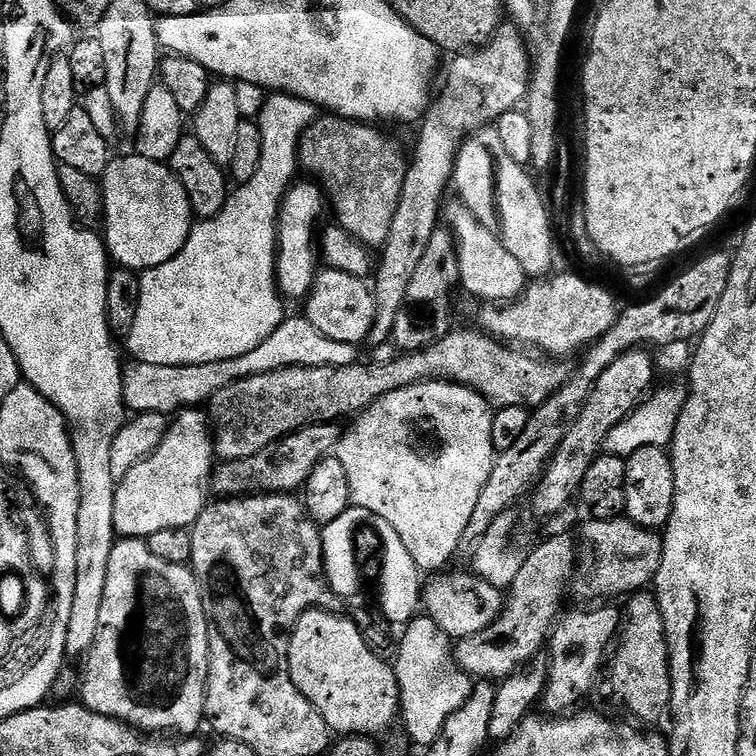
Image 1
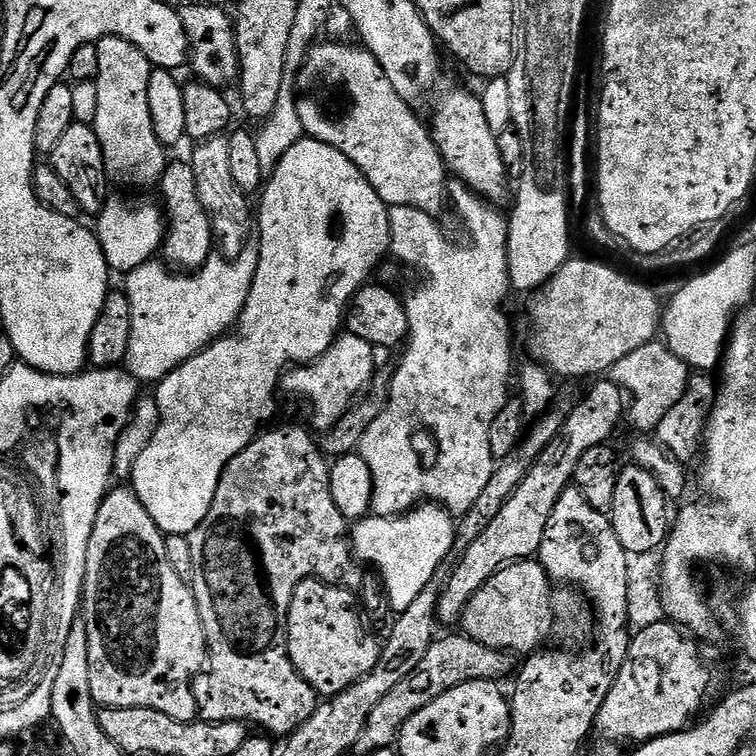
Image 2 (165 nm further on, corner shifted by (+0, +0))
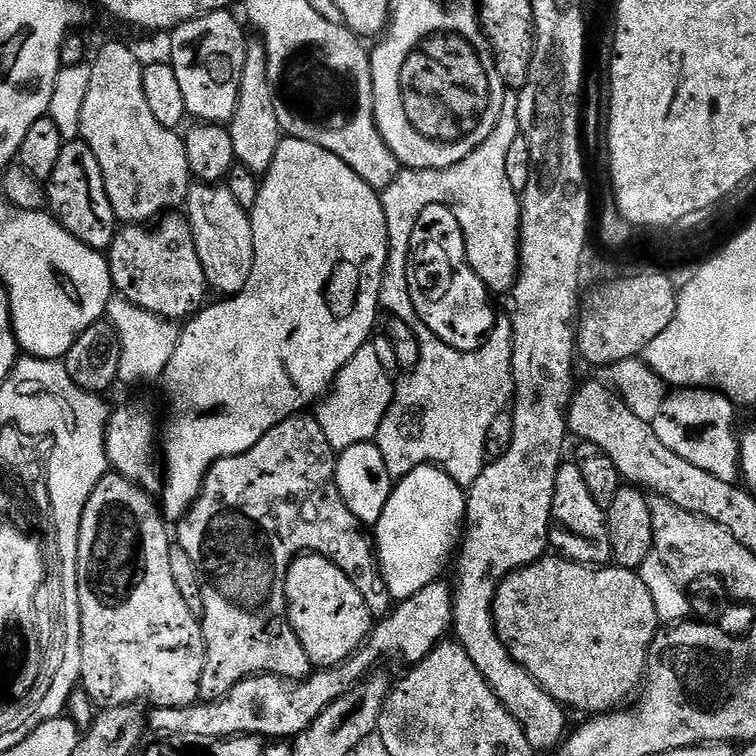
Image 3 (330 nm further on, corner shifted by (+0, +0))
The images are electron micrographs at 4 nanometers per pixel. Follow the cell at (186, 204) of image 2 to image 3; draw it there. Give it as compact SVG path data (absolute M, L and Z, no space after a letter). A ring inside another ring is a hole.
M165 215L155 226L130 224L121 227L106 255L113 289L134 306L163 320L187 322L209 299L206 270L202 270L187 215Z

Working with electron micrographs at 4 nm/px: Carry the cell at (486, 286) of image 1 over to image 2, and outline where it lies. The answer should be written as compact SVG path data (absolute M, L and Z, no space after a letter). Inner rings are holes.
M355 43L323 44L307 53L306 68L312 71L314 79L333 80L338 87L345 88L352 105L341 120L331 120L320 109L318 101L297 99L298 116L302 118L305 133L311 139L334 146L334 150L346 154L346 158L362 170L385 204L393 208L410 206L423 212L439 213L439 208L446 204L446 185L450 176L425 121L423 124L412 113L413 105L406 103L398 90L390 86L386 70L378 66L367 48Z

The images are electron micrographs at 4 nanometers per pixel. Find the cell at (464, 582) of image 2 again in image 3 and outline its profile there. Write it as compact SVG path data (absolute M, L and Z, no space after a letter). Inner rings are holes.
M434 581L418 594L399 601L385 620L377 619L368 639L348 660L333 668L313 671L305 680L287 680L281 676L248 676L220 700L197 702L185 708L153 707L147 713L146 724L161 736L193 736L207 740L230 740L233 736L258 736L272 742L284 742L301 736L342 694L355 688L373 671L383 656L401 656L405 665L415 666L439 646L453 631L454 591L451 583Z

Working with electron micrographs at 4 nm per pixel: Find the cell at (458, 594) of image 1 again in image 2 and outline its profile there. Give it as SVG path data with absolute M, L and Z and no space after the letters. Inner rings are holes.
M539 559L507 564L498 570L498 574L494 574L494 578L490 578L490 582L486 582L486 586L482 586L482 590L478 590L478 594L474 594L474 598L470 598L459 627L468 639L499 652L531 654L543 649L555 628L564 632L568 624L576 628L590 620L589 613L587 616L576 604L568 604L563 608L552 587L554 581Z

